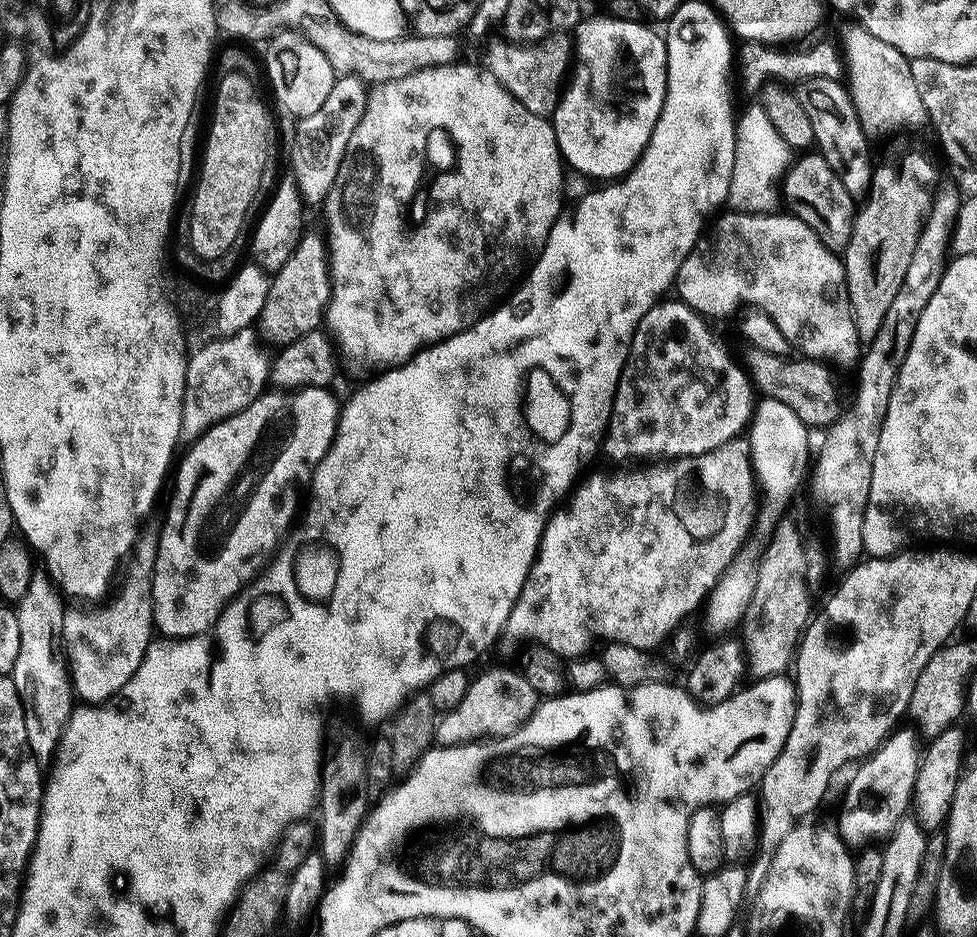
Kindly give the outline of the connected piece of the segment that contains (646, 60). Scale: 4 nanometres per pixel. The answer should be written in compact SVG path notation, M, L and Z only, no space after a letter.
M608 16L594 20L584 18L581 19L574 29L574 64L574 71L571 73L570 79L567 81L566 87L560 97L560 104L552 111L550 117L563 163L571 171L573 168L574 171L581 172L584 176L593 176L594 179L600 180L596 182L619 181L621 178L628 176L632 168L639 162L640 156L646 150L646 146L654 134L654 126L662 114L662 106L666 98L666 86L668 85L668 47L664 45L664 36L661 33L656 33L652 28L647 28L644 22L640 20L620 21Z

